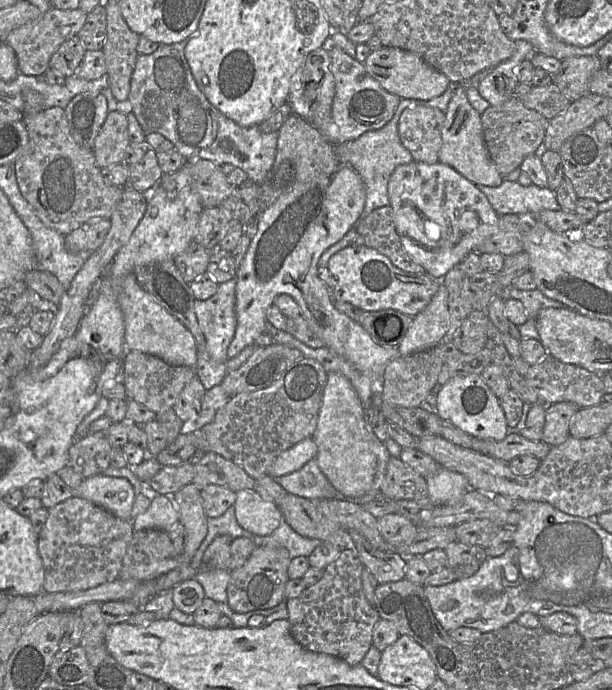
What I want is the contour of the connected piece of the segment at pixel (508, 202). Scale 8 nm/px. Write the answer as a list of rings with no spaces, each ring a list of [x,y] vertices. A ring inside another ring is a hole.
[[[503,180],[498,187],[477,185],[498,215],[537,213],[542,210],[561,210],[555,191],[535,184],[521,185],[518,181]]]

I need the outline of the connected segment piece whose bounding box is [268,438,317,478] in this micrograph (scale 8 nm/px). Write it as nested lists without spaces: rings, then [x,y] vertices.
[[[306,438],[281,452],[269,469],[268,475],[275,478],[298,471],[316,455],[317,446],[315,442],[312,438]]]

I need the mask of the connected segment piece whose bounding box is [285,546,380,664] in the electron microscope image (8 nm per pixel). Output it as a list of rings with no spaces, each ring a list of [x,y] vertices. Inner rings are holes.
[[[349,546],[325,569],[323,577],[300,596],[285,600],[290,633],[305,649],[326,653],[348,664],[360,664],[372,645],[373,629],[380,617],[362,590],[362,564],[358,552]]]

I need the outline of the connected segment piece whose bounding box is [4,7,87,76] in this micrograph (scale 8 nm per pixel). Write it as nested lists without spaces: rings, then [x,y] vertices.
[[[51,7],[41,18],[12,30],[4,40],[15,52],[19,73],[27,76],[42,76],[54,52],[69,38],[77,36],[83,27],[87,14],[80,8],[60,10]]]

